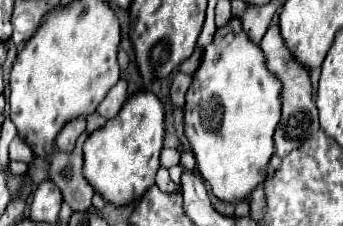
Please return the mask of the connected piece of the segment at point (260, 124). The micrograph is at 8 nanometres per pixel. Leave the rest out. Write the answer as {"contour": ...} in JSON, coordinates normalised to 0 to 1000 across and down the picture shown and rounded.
{"contour":[[[673,84],[656,119],[638,119],[621,181],[598,208],[598,235],[592,235],[592,270],[580,288],[580,305],[569,314],[569,350],[545,403],[545,447],[539,447],[539,597],[557,633],[557,659],[569,677],[569,704],[574,704],[574,748],[592,783],[592,801],[615,827],[615,854],[638,881],[638,889],[656,889],[656,898],[697,898],[697,889],[714,889],[738,836],[749,819],[761,819],[773,792],[778,792],[778,739],[784,739],[784,704],[790,686],[802,677],[802,642],[796,642],[796,588],[802,588],[802,562],[813,544],[813,518],[819,518],[819,367],[813,350],[802,350],[802,332],[790,332],[790,314],[773,296],[773,261],[767,261],[767,235],[761,235],[761,208],[743,199],[720,146],[708,137],[703,119],[703,93],[697,84]]]}

